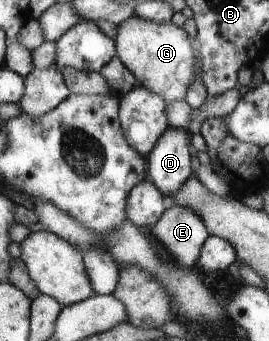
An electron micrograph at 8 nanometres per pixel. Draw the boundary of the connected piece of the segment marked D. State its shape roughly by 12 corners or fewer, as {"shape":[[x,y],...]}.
{"shape":[[168,126],[145,157],[166,199],[192,175],[188,129]]}

